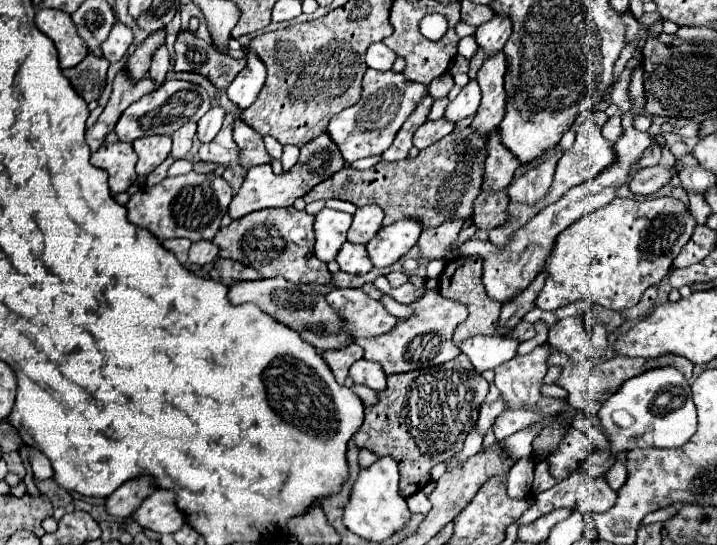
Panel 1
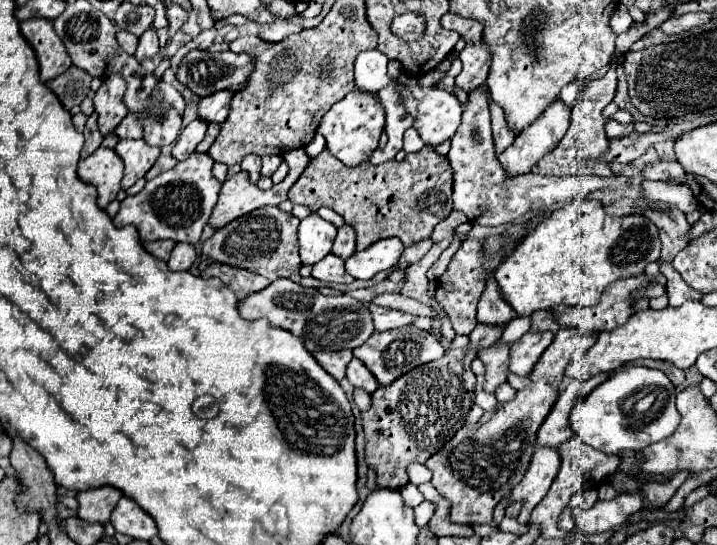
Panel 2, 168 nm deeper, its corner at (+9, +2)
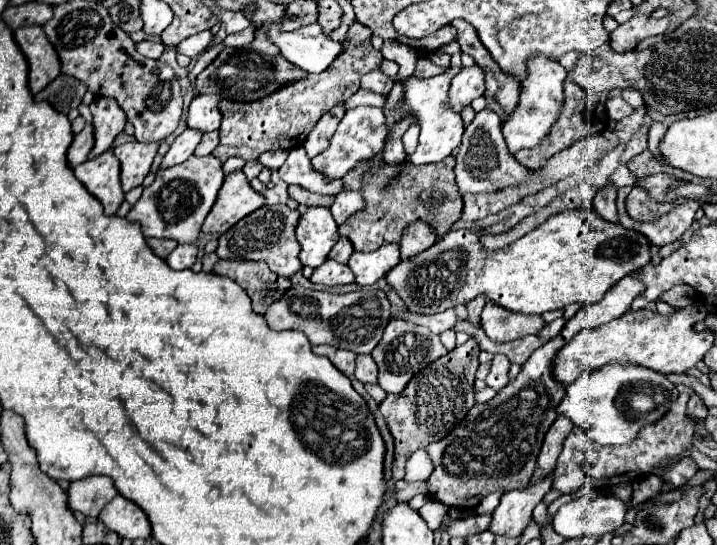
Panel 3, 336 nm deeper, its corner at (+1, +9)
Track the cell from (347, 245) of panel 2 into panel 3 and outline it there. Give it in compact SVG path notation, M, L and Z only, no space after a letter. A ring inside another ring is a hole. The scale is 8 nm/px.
M339 238L339 242L333 246L329 258L337 260L337 262L341 262L341 264L347 264L347 260L349 260L351 254L353 254L353 246L351 246L349 238Z

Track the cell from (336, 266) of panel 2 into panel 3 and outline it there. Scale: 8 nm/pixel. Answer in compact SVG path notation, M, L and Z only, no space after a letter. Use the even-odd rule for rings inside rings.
M327 258L321 266L315 268L311 282L325 284L325 286L337 286L337 284L351 284L355 282L355 274L347 264L339 264L331 258Z

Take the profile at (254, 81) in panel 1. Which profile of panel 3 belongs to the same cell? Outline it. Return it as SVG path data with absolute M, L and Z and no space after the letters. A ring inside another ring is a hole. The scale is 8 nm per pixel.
M203 94L203 96L195 96L191 106L189 106L189 114L187 114L187 126L189 128L199 128L203 132L211 132L211 130L219 130L223 114L219 110L219 94Z

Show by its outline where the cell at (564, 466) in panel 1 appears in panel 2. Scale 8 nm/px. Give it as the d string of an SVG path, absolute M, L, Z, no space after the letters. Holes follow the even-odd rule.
M535 449L535 455L531 459L531 465L529 465L523 481L519 485L515 485L515 489L509 495L509 501L505 503L505 507L513 505L517 501L523 503L523 507L517 515L517 521L521 525L529 525L531 509L535 509L535 505L541 501L541 497L547 495L557 471L559 471L557 449Z

